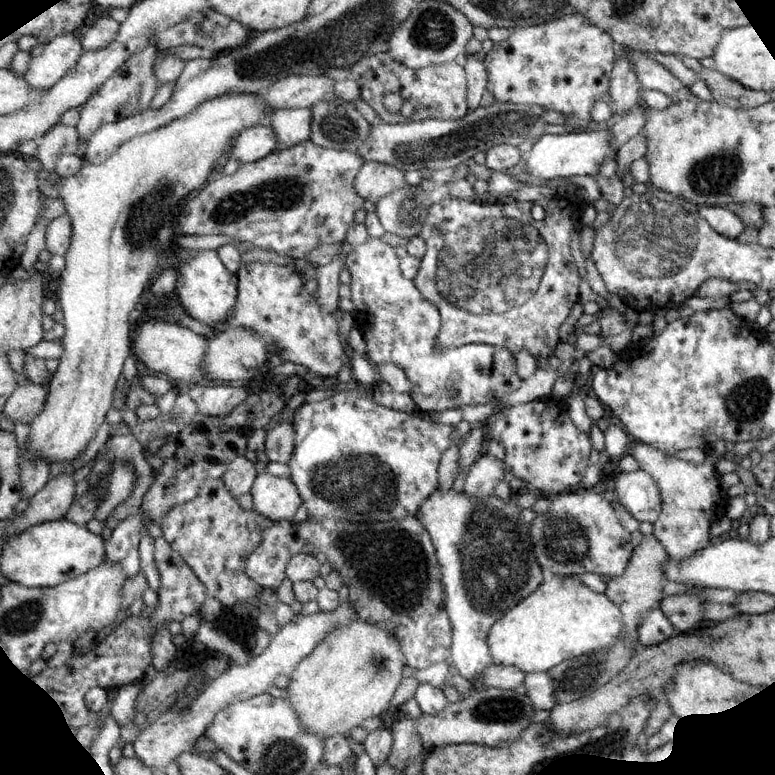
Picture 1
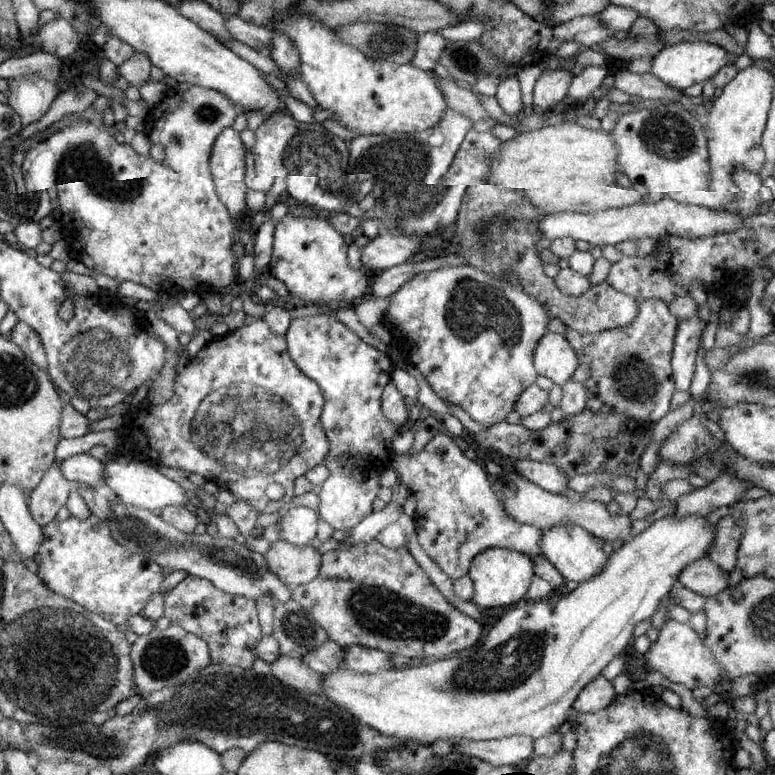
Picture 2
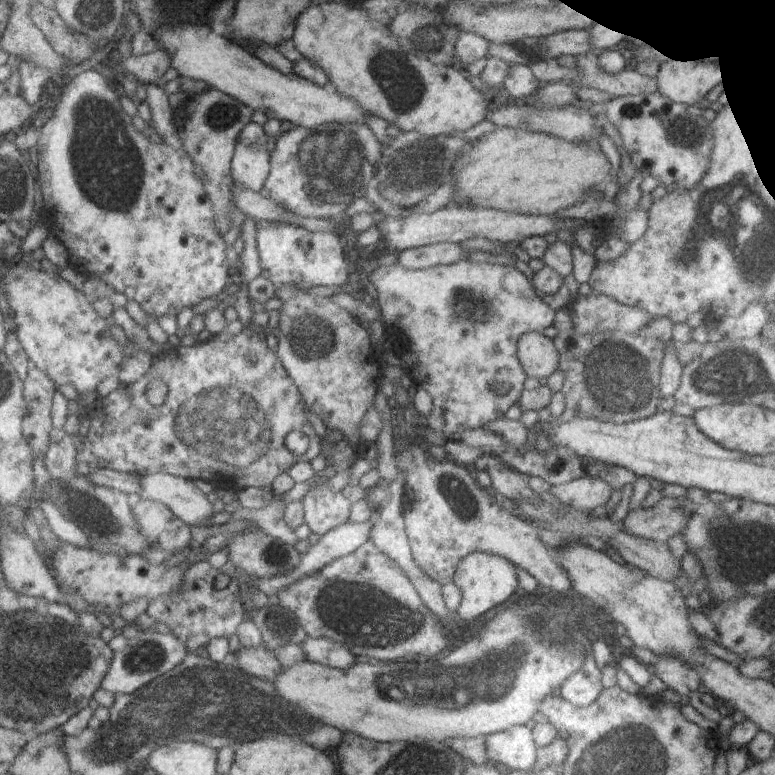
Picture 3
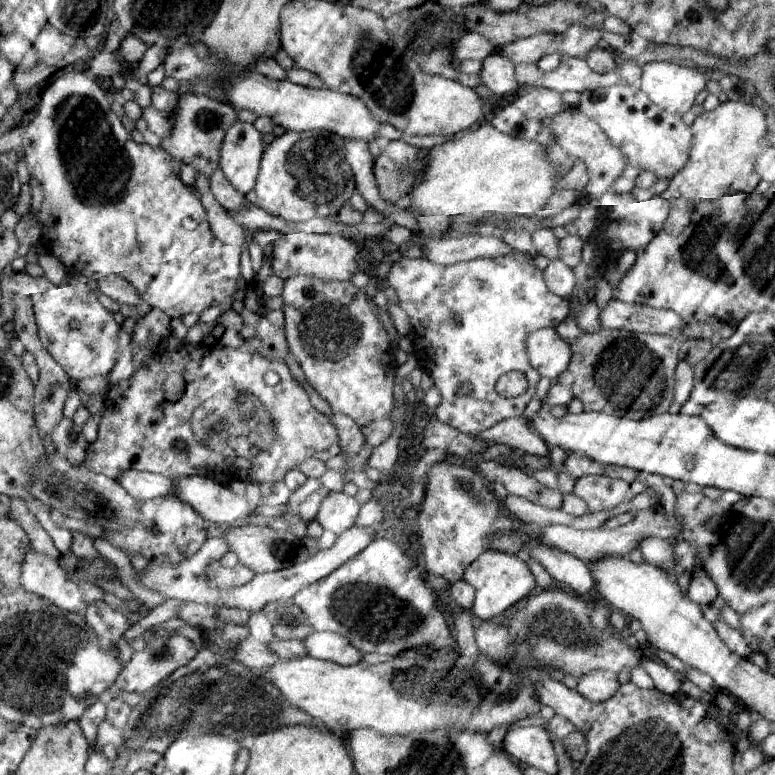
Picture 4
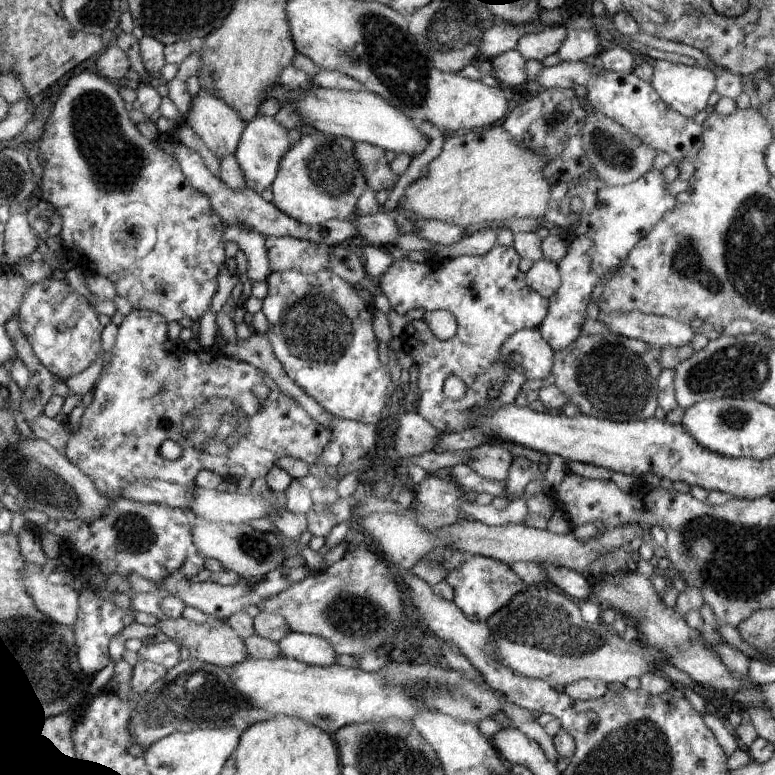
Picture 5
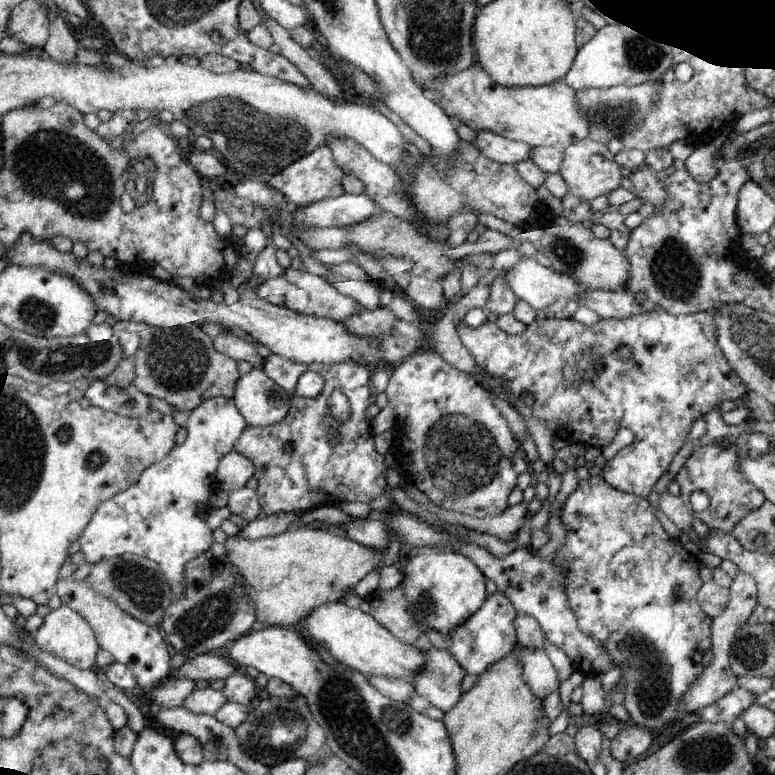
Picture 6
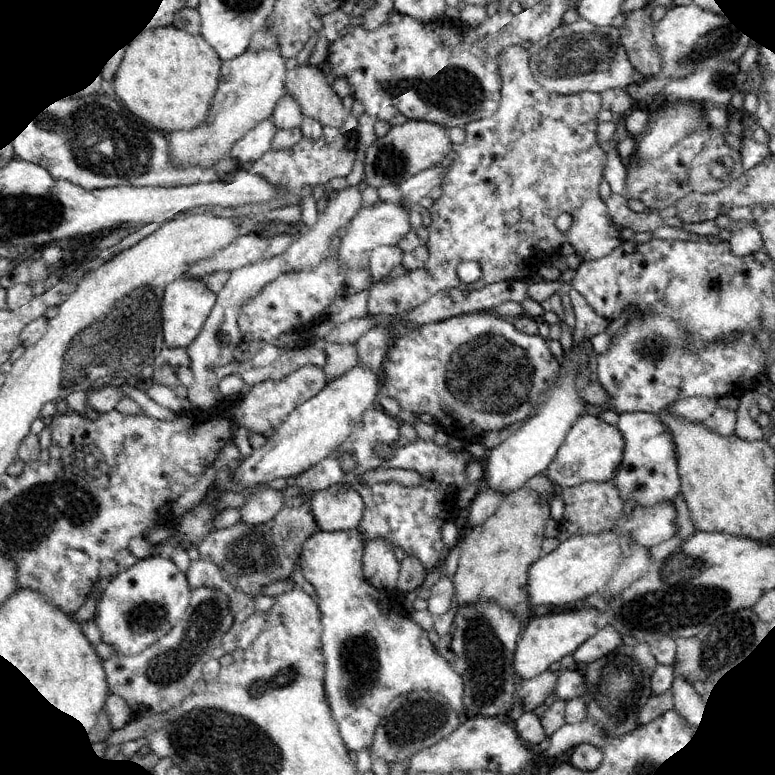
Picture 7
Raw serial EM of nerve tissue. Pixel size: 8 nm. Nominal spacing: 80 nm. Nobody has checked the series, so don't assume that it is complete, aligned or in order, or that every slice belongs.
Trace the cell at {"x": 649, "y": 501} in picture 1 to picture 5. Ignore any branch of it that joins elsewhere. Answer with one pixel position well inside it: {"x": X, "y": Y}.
{"x": 260, "y": 152}

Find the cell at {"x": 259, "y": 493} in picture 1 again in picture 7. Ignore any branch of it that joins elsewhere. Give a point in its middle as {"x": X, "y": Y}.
{"x": 338, "y": 507}

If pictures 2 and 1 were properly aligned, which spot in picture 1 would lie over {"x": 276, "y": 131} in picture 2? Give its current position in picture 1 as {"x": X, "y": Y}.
{"x": 610, "y": 547}

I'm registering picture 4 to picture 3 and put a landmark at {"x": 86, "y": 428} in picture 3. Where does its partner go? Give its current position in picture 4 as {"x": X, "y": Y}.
{"x": 100, "y": 426}

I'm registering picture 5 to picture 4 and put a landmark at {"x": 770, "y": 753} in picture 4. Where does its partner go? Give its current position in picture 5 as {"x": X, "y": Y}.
{"x": 756, "y": 755}

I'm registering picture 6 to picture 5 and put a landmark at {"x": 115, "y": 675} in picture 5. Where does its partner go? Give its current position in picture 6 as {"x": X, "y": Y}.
{"x": 685, "y": 146}

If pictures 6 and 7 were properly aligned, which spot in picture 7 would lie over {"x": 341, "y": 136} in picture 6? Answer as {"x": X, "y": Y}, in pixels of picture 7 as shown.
{"x": 165, "y": 268}

